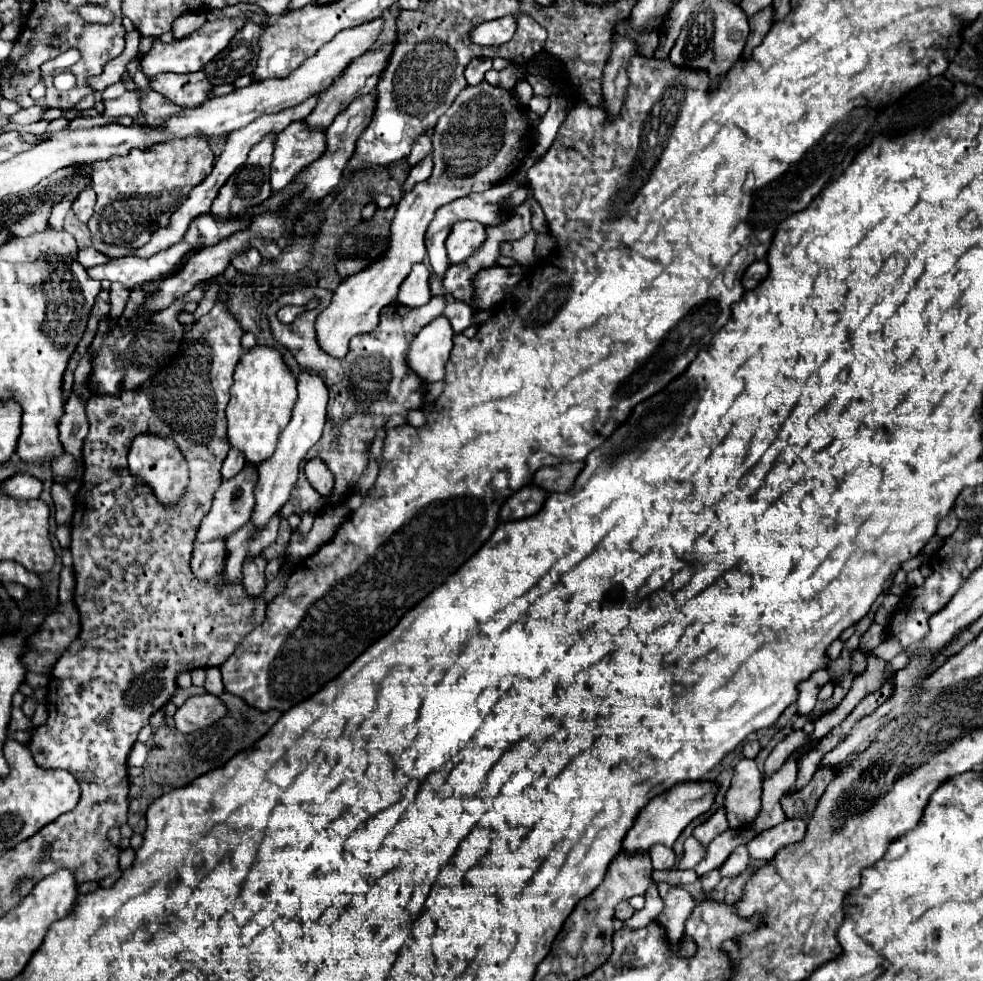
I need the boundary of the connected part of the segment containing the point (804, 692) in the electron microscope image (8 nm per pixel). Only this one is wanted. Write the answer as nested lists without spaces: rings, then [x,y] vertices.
[[[818,670],[814,672],[808,680],[804,680],[798,690],[800,690],[800,696],[798,696],[798,712],[800,714],[810,714],[814,710],[814,704],[816,704],[816,698],[818,698],[818,692],[820,688],[830,680],[830,674],[826,670]]]

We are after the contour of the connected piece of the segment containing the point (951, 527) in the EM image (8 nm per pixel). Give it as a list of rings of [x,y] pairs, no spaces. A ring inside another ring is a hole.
[[[950,512],[946,518],[942,518],[942,520],[938,522],[936,534],[938,534],[940,538],[948,538],[956,528],[958,528],[958,516],[956,516],[954,512]]]

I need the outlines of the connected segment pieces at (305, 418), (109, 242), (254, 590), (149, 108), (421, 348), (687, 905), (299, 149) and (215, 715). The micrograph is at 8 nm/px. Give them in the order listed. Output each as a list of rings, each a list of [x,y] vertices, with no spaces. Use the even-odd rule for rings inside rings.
[[[300,372],[298,374],[298,400],[296,400],[294,410],[292,410],[292,420],[288,422],[288,426],[280,434],[278,450],[258,466],[258,482],[254,486],[256,504],[254,504],[254,510],[252,510],[252,516],[250,516],[250,522],[254,524],[256,532],[266,528],[266,524],[292,498],[294,486],[298,482],[300,462],[304,460],[306,452],[322,436],[322,428],[324,428],[324,422],[326,422],[326,404],[328,404],[328,390],[326,390],[322,378],[316,376],[316,374],[310,374],[310,372]]]
[[[184,138],[178,142],[160,142],[158,146],[150,146],[150,150],[130,150],[126,158],[108,158],[102,162],[94,162],[92,166],[92,190],[98,200],[94,206],[94,216],[88,222],[88,230],[92,234],[92,246],[106,254],[108,258],[120,258],[134,254],[136,248],[144,246],[150,238],[152,228],[166,226],[170,214],[186,200],[186,194],[194,186],[198,186],[212,170],[214,154],[204,138]]]
[[[256,556],[254,560],[248,560],[244,564],[244,578],[242,578],[242,586],[246,590],[246,596],[250,598],[258,598],[266,586],[266,578],[264,578],[264,566],[266,560],[262,556]]]
[[[154,90],[146,92],[146,96],[142,98],[142,104],[144,104],[142,106],[144,108],[142,114],[146,116],[146,120],[148,120],[150,126],[160,126],[166,118],[170,118],[174,114],[180,114],[184,110],[182,106],[178,106],[178,104],[166,100],[166,98],[162,98],[162,94],[158,94]]]
[[[446,316],[434,318],[430,326],[424,326],[410,344],[408,364],[426,382],[444,378],[444,368],[452,350],[454,330]]]
[[[658,884],[658,892],[664,898],[666,906],[664,906],[662,914],[656,918],[656,922],[660,922],[666,928],[668,940],[674,944],[682,938],[684,924],[686,924],[688,916],[692,914],[696,900],[686,888],[680,888],[680,886]]]
[[[292,122],[286,130],[282,130],[274,144],[272,192],[284,190],[302,168],[324,152],[324,148],[324,132],[310,130],[302,122]]]
[[[204,694],[204,696],[192,696],[188,698],[174,714],[176,728],[180,732],[196,732],[200,728],[212,726],[218,722],[218,718],[226,716],[226,704],[214,696],[214,694]]]

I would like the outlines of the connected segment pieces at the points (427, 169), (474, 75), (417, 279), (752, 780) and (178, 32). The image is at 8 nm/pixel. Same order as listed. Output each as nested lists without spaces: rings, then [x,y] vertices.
[[[428,154],[426,158],[422,158],[422,160],[410,170],[410,174],[408,174],[406,182],[404,182],[404,192],[412,190],[412,186],[414,186],[416,182],[426,180],[426,178],[430,176],[430,172],[432,172],[432,154]]]
[[[474,60],[470,62],[468,70],[466,70],[466,82],[468,84],[478,84],[484,80],[484,72],[492,68],[490,60]]]
[[[414,264],[412,272],[408,278],[402,282],[400,292],[398,292],[398,302],[408,306],[408,308],[418,308],[424,306],[432,296],[430,296],[430,286],[428,286],[428,270],[424,264]]]
[[[740,760],[736,764],[730,790],[726,794],[726,810],[728,822],[732,828],[744,826],[758,816],[760,810],[760,794],[762,794],[762,774],[754,760]]]
[[[189,12],[182,14],[172,25],[174,39],[178,40],[184,38],[194,30],[199,29],[205,21],[206,13],[204,12]]]

